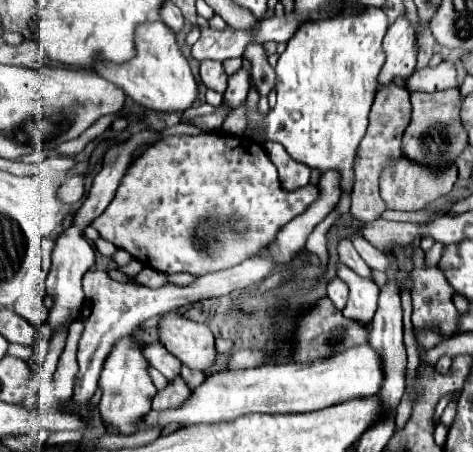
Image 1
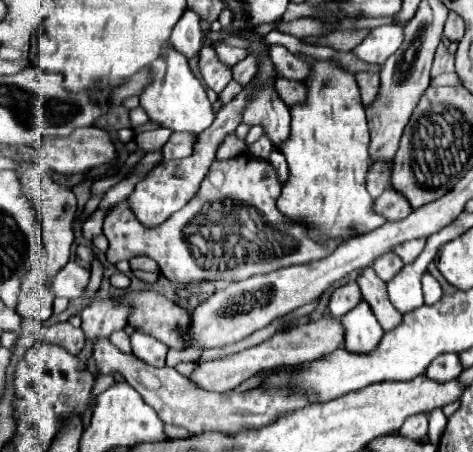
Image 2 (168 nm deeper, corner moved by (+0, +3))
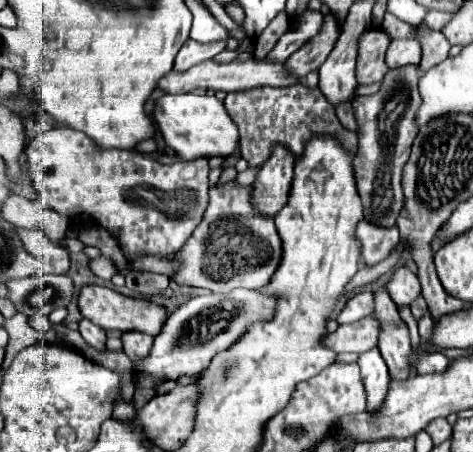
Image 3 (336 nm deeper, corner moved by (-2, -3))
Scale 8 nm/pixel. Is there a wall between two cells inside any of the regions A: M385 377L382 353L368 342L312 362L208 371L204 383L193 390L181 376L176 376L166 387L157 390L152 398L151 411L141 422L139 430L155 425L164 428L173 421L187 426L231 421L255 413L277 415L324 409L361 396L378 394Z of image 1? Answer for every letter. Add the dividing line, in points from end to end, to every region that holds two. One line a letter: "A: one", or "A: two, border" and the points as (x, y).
A: two, border (193, 390), (182, 406), (162, 411), (151, 410)

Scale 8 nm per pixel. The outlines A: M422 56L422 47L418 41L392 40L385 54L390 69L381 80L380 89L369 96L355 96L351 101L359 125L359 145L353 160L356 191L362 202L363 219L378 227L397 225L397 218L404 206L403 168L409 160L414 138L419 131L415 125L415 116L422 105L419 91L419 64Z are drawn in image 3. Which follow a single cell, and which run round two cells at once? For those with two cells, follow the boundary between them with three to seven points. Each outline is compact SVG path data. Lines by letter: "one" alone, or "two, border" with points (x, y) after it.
A: two, border (418, 66), (408, 64), (390, 68)

